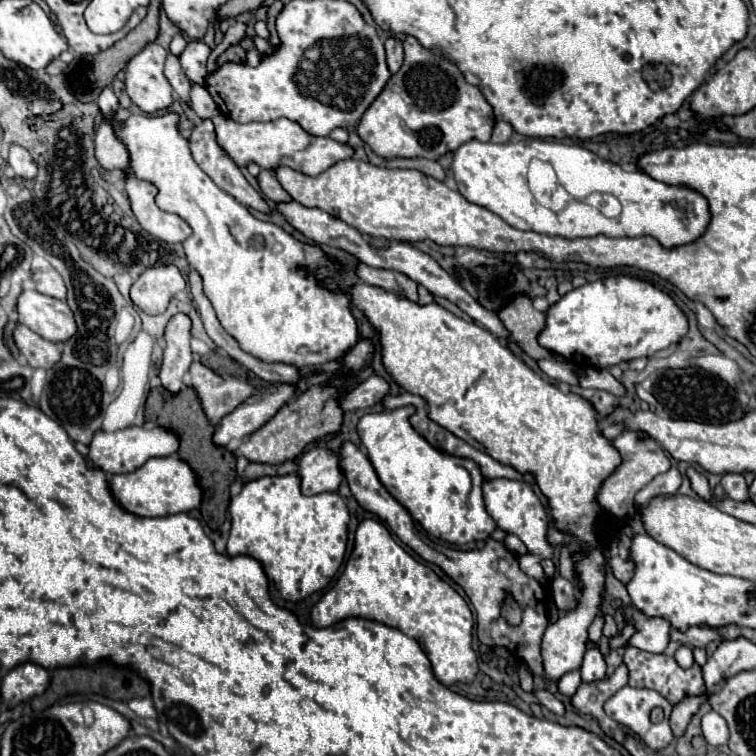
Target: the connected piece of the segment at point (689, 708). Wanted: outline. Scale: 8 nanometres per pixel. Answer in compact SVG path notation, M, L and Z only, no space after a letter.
M686 697L684 701L680 701L680 703L674 707L674 711L672 711L672 715L670 715L670 725L672 725L672 731L674 731L676 737L686 731L686 725L688 725L690 717L698 711L698 707L700 707L704 701L706 701L706 697Z

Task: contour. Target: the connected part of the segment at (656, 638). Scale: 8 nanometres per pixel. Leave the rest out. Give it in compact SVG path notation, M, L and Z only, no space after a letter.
M630 607L626 611L626 619L630 625L636 627L636 635L630 639L630 645L648 651L648 653L662 653L670 641L670 623L664 619L650 619L644 613Z

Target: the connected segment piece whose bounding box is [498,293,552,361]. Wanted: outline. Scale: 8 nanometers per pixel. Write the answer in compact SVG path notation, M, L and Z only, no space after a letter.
M520 293L520 297L512 297L512 301L508 301L504 309L500 309L498 317L516 345L532 359L540 361L552 357L552 353L536 341L540 329L544 329L544 311L534 309L530 297L524 297L524 293Z

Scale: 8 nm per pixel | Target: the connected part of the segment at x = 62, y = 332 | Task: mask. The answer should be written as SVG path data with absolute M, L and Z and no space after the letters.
M24 291L18 297L16 311L22 325L48 341L64 343L76 335L76 319L66 301L46 297L38 291Z

